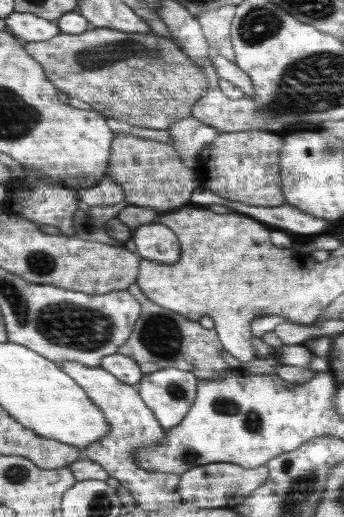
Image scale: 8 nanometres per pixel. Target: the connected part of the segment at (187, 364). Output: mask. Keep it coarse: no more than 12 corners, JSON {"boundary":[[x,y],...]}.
{"boundary":[[126,291],[141,313],[117,354],[142,375],[177,367],[219,380],[233,369],[216,331]]}

